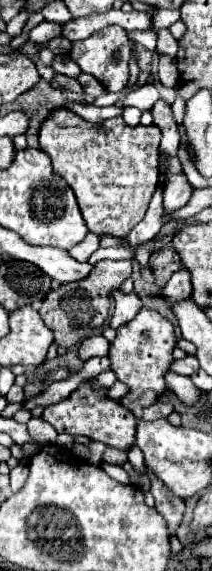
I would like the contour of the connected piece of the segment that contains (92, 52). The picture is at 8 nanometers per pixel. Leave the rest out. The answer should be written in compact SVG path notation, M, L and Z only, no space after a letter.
M106 26L84 40L72 42L72 48L68 50L68 56L80 66L80 70L100 80L108 92L120 92L126 86L130 78L130 72L128 72L130 54L132 54L132 42L128 38L128 32L120 26Z

